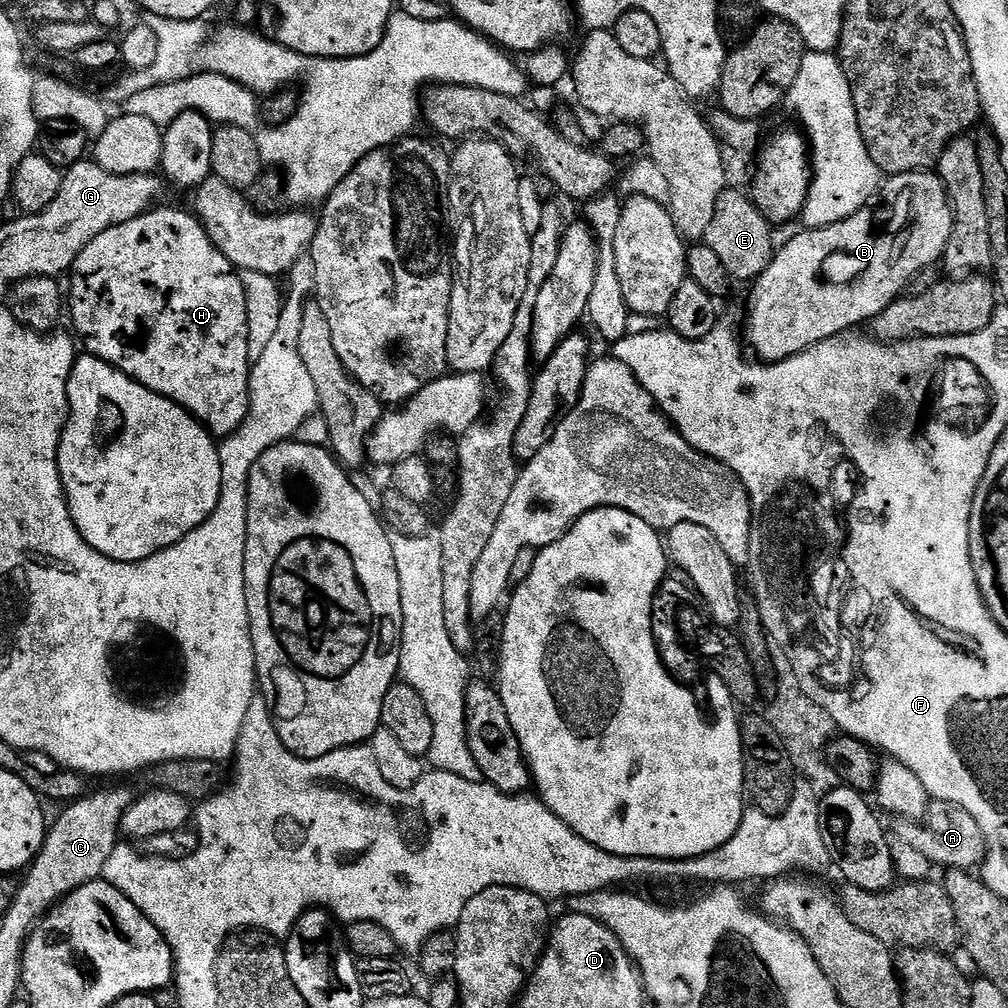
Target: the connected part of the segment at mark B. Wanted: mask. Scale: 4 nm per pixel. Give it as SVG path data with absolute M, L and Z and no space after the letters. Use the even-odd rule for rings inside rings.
M935 171L907 172L897 176L888 176L883 181L878 193L878 199L869 203L868 207L863 208L862 211L854 213L850 218L846 218L842 222L834 222L833 224L812 226L804 231L808 232L798 233L793 240L788 240L781 248L779 245L775 249L770 266L766 266L763 274L751 285L752 293L748 296L748 317L744 320L742 336L746 341L747 347L749 349L752 347L760 355L757 357L764 362L787 360L788 357L797 356L808 348L817 347L822 341L829 340L832 336L839 336L841 332L855 329L857 326L867 325L878 314L882 314L882 310L890 307L895 300L901 299L902 293L908 287L910 278L914 278L914 274L918 274L920 268L930 268L939 265L943 261L944 251L952 234L951 202L948 200L948 194L944 189L943 182Z

